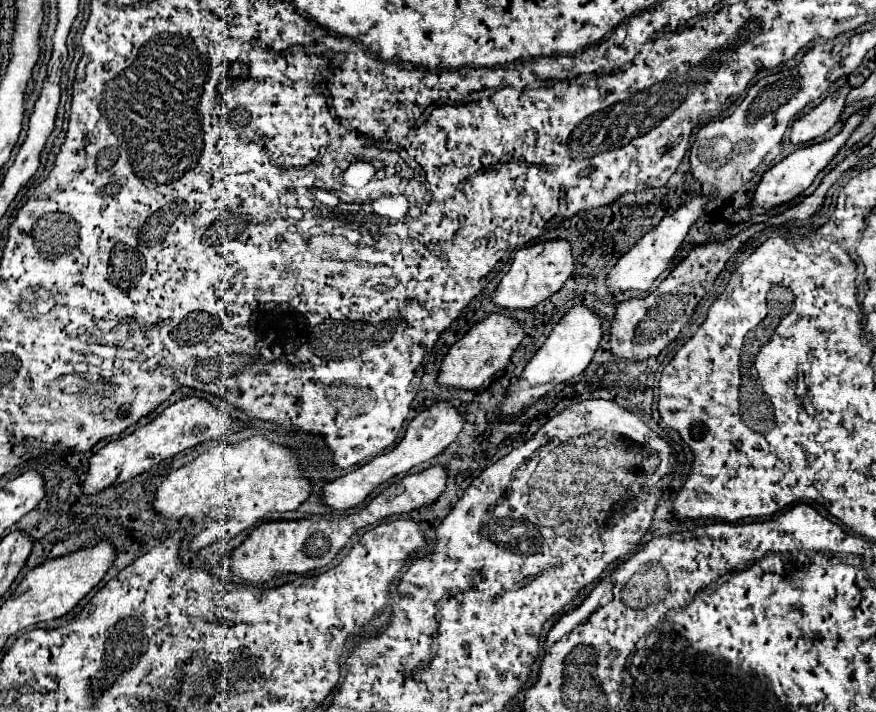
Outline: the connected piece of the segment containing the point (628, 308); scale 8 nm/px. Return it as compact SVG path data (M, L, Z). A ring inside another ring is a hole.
M750 226L748 230L732 236L726 242L708 242L704 246L696 246L682 262L676 264L676 268L668 274L668 278L662 280L650 296L620 302L616 306L616 314L610 326L610 340L608 340L614 358L642 362L658 356L680 334L684 324L690 320L696 304L700 302L700 298L712 288L716 276L724 270L728 258L758 230L760 226Z

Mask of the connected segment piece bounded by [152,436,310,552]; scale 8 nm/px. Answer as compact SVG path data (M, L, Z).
M252 436L236 444L220 444L174 470L156 490L152 508L162 518L188 518L194 524L188 550L198 552L256 526L268 512L296 510L308 496L310 482L302 478L294 452L264 436Z

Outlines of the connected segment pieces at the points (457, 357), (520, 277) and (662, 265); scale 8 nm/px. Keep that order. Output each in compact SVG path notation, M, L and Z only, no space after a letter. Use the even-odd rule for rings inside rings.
M502 314L486 316L482 322L472 326L472 330L448 350L440 366L438 382L448 388L476 390L478 386L482 386L488 378L492 378L498 370L502 370L508 364L512 352L518 348L522 338L524 338L524 330L516 320L506 318Z
M548 240L516 252L510 270L494 290L492 302L506 310L534 310L542 300L556 294L574 272L574 258L566 240Z
M692 196L672 216L664 216L662 222L652 232L648 232L642 240L638 240L636 246L630 252L626 252L616 262L616 266L608 272L608 276L606 276L608 294L614 296L614 294L620 294L620 292L646 292L652 286L652 282L670 266L676 250L680 248L680 244L684 242L684 238L690 230L690 226L702 214L702 208L704 208L704 198L702 196Z

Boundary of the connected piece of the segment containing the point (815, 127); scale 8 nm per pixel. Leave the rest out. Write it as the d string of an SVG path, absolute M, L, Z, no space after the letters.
M844 84L832 96L828 96L824 102L820 102L816 108L812 108L808 114L798 118L792 124L790 132L790 142L792 144L808 144L818 136L824 136L840 118L844 110L844 100L852 88Z

